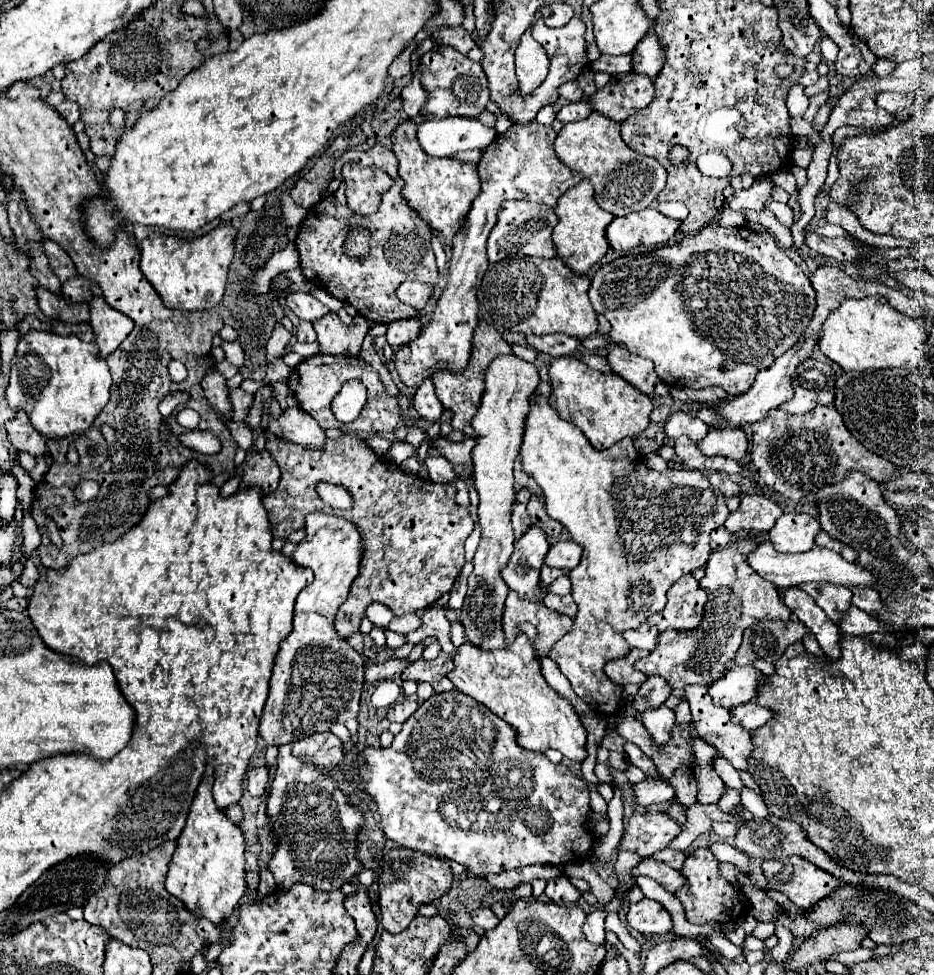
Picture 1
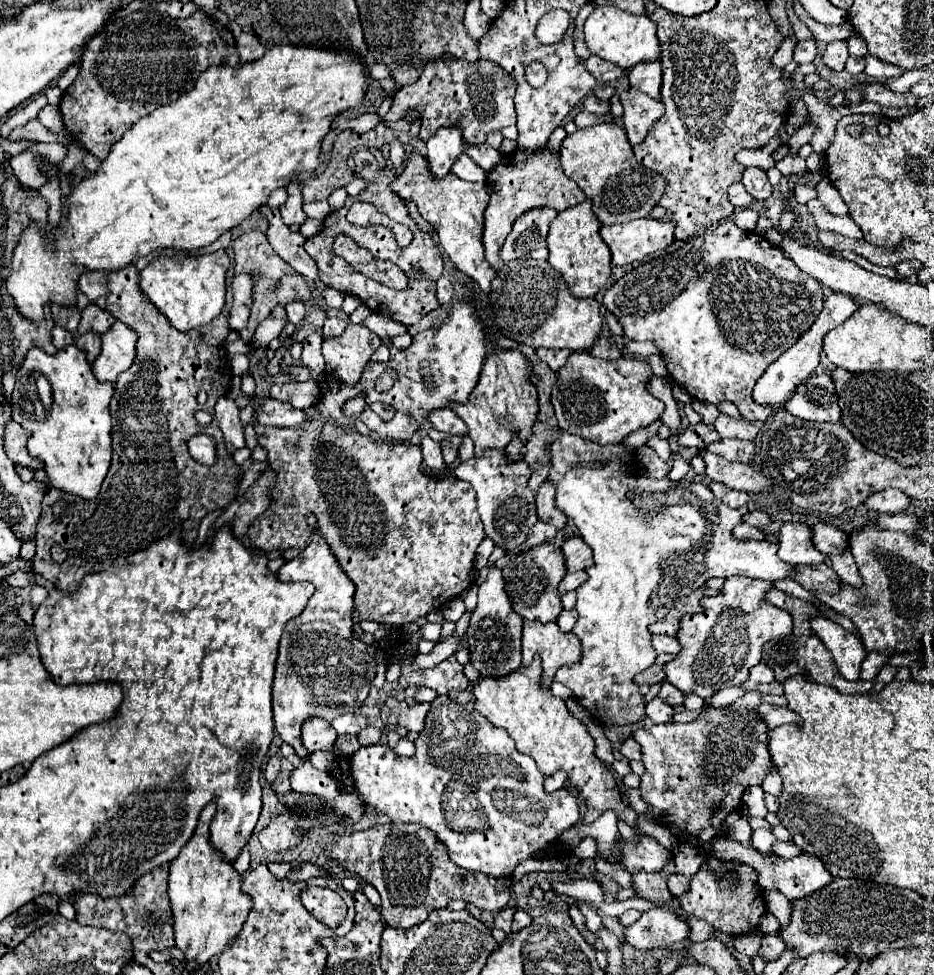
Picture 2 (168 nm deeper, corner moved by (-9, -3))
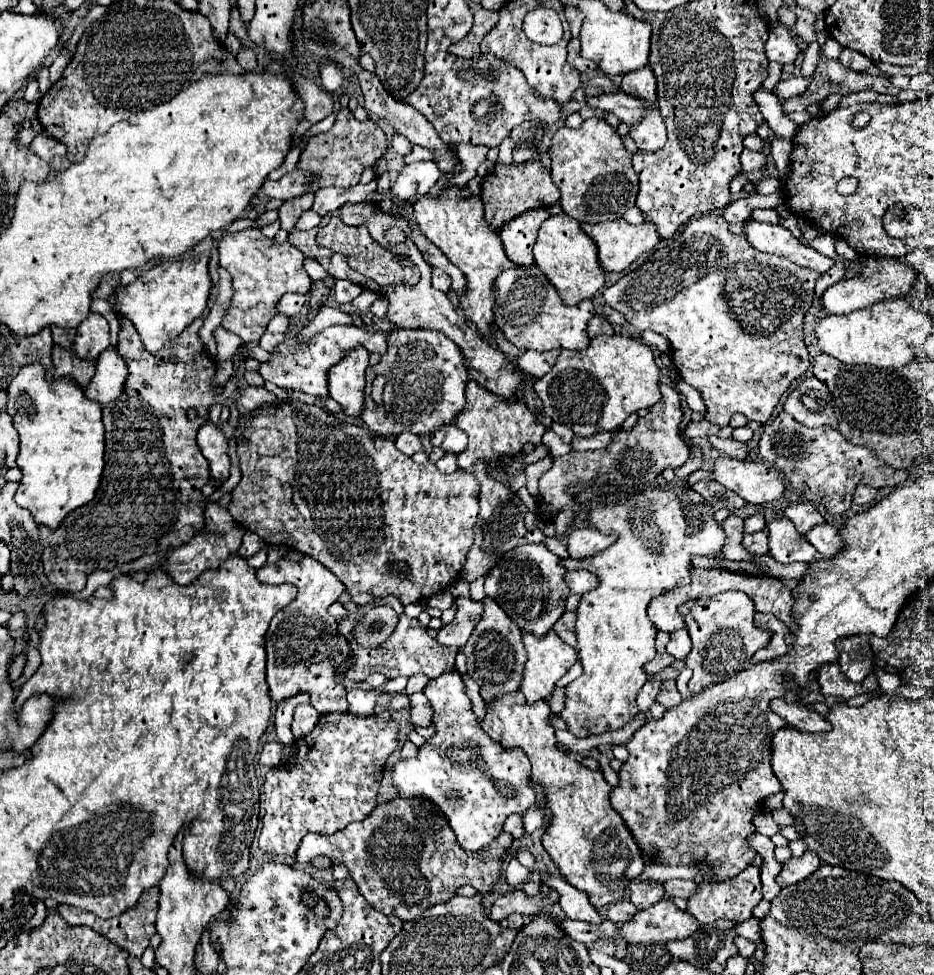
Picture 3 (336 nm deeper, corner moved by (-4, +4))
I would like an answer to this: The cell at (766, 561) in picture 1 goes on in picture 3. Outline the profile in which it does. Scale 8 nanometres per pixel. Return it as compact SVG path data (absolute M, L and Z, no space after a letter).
M667 484L667 488L655 486L639 494L627 494L611 504L599 504L589 512L591 528L619 534L619 540L607 550L595 554L595 558L583 560L583 568L599 576L599 586L593 592L581 596L577 608L577 642L583 662L583 674L567 686L567 708L559 714L567 722L567 730L575 738L587 738L593 734L605 734L625 726L639 712L635 702L637 692L647 682L643 664L655 656L655 632L657 628L647 618L647 606L651 598L665 594L671 588L687 586L691 582L689 566L691 556L701 554L715 558L725 542L725 532L719 522L713 520L713 510L681 484Z

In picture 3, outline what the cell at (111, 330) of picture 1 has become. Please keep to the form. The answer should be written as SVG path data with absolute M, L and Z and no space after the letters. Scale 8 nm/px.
M107 348L99 356L97 370L91 378L91 386L85 390L85 398L99 402L101 408L105 408L109 402L121 398L127 374L127 366L117 354L117 348Z

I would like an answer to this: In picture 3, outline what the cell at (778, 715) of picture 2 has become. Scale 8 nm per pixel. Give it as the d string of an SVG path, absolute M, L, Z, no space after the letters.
M777 698L771 702L771 710L781 716L789 726L801 730L801 732L829 732L831 724L825 716L797 704L787 704L783 698Z

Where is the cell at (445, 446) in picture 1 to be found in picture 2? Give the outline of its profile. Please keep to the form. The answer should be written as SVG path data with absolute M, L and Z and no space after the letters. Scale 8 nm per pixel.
M486 449L480 457L472 457L466 459L466 463L460 463L454 469L454 475L474 487L484 531L496 543L496 547L512 549L526 541L530 527L538 521L538 515L534 505L534 493L528 489L528 479L532 471L524 459L518 463L510 463L502 451Z

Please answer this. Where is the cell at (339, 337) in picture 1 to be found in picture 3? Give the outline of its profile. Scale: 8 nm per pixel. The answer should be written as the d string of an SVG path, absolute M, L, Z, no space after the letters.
M353 350L343 362L331 368L329 396L341 404L343 414L349 418L359 418L365 408L365 370L369 364L369 354L365 350Z

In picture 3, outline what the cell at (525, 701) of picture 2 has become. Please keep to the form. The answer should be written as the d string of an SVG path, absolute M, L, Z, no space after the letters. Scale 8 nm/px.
M517 690L515 694L495 698L495 702L487 706L487 716L481 726L503 748L521 748L527 754L531 762L529 780L541 786L545 796L543 806L551 812L551 822L541 844L563 878L573 888L585 892L591 906L603 910L607 904L623 900L623 890L619 890L617 884L627 884L627 880L637 878L645 868L645 860L619 814L611 810L611 786L603 778L603 772L589 770L555 748L557 740L555 730L549 726L549 716L551 710L547 702L535 702L529 706L521 690Z

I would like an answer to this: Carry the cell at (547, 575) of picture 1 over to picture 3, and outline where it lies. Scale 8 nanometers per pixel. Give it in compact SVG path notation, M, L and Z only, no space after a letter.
M571 570L565 574L565 582L571 590L571 594L585 594L589 590L593 590L599 584L599 578L587 570Z

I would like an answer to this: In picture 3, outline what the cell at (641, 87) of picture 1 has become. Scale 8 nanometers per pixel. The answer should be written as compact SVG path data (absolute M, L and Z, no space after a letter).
M647 102L647 106L651 106L651 114L647 114L647 118L639 126L633 126L629 130L629 136L635 140L639 150L655 152L665 146L667 132L665 132L665 122L659 114L659 108L649 102Z

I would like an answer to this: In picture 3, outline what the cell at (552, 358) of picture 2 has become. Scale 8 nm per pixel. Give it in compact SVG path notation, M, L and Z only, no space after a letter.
M527 350L527 352L523 352L523 354L519 356L517 364L519 364L527 374L533 374L533 376L541 378L541 376L545 376L545 374L553 368L557 356L559 356L557 350L553 350L551 354L535 354L535 350Z

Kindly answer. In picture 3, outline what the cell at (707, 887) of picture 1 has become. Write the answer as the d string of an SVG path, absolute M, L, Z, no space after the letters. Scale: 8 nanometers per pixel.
M747 866L741 872L741 884L709 884L709 882L701 882L699 892L689 898L687 912L693 914L701 924L709 924L709 922L715 922L719 918L745 922L747 918L751 918L751 912L759 902L761 902L759 868L757 866Z

